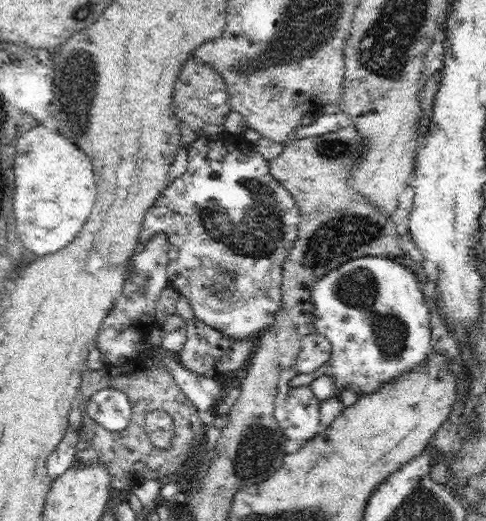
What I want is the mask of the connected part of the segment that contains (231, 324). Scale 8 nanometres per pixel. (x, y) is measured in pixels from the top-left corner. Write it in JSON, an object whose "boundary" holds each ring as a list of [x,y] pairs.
{"boundary":[[[226,130],[216,135],[198,134],[197,138],[188,146],[187,154],[189,164],[185,174],[169,181],[168,187],[155,200],[153,208],[147,209],[145,212],[137,249],[141,250],[147,240],[153,238],[157,232],[165,233],[168,240],[168,284],[189,301],[194,316],[211,326],[216,332],[229,336],[230,340],[245,340],[251,336],[258,340],[267,328],[271,328],[271,324],[275,322],[276,312],[281,310],[281,304],[283,304],[283,297],[281,297],[283,264],[298,237],[299,209],[291,193],[271,175],[268,160],[257,151],[253,142],[245,139],[243,134],[231,134]]]}

